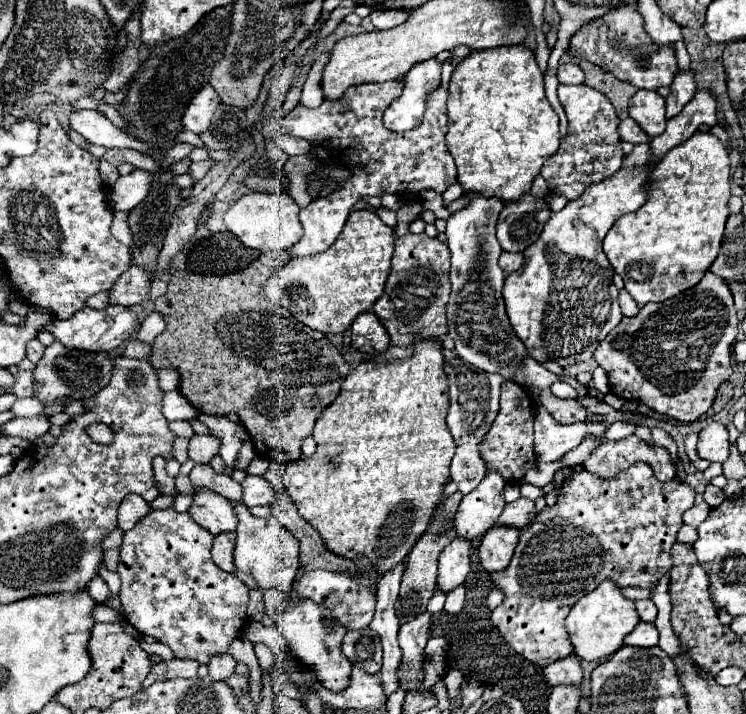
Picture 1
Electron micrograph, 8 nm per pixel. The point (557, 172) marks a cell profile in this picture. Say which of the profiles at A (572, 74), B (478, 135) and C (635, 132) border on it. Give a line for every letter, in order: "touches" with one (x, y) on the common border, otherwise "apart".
A: touches (571, 84)
B: touches (549, 157)
C: touches (618, 130)

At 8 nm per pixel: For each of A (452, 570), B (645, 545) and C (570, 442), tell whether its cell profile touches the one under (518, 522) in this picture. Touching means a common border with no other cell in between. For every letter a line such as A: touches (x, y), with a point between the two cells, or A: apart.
A: apart
B: touches (529, 523)
C: apart

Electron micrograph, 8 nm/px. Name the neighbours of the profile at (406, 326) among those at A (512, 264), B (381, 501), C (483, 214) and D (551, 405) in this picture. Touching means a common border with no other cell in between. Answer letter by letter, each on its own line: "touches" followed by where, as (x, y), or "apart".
A: apart
B: touches (423, 336)
C: touches (450, 287)
D: apart

